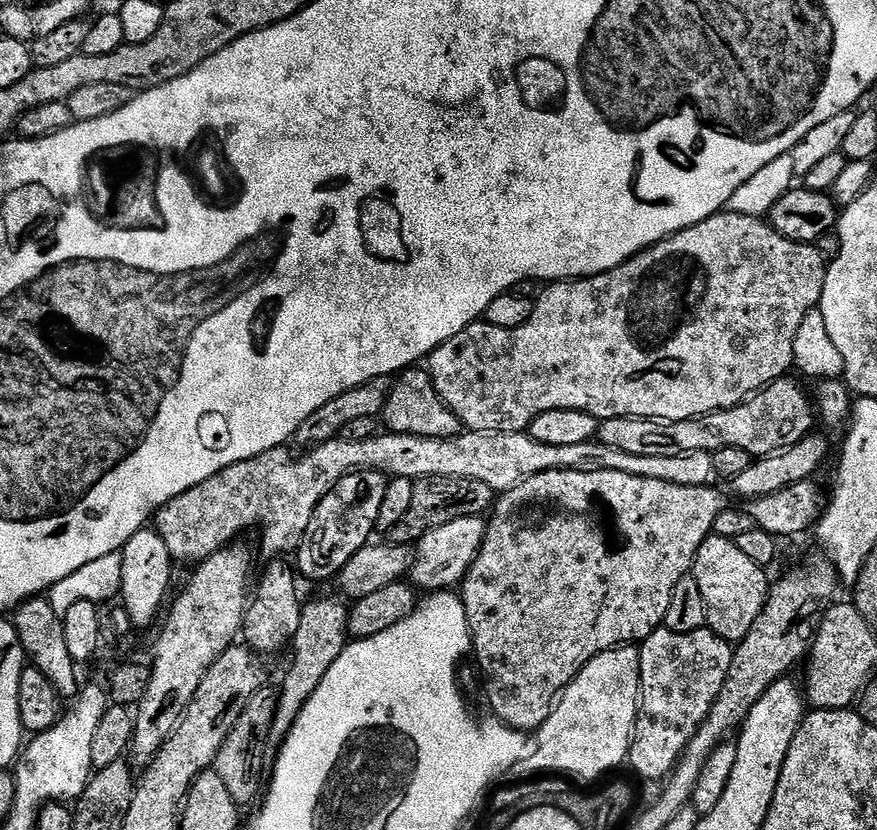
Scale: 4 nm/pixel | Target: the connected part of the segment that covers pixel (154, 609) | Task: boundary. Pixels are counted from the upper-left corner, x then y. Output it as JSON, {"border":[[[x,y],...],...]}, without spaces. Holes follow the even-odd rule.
{"border":[[[145,526],[138,534],[134,534],[134,538],[130,538],[130,542],[124,544],[122,555],[124,561],[119,599],[122,601],[122,607],[130,614],[133,629],[139,630],[139,628],[148,627],[150,620],[156,615],[157,617],[161,615],[169,599],[168,587],[172,584],[174,561],[166,542],[162,542],[162,538],[152,526]],[[164,599],[166,599],[165,604]],[[160,607],[162,607],[161,612]]]}

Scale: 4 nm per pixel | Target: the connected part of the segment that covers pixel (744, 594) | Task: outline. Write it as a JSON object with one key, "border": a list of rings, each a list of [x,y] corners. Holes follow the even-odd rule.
{"border":[[[715,534],[706,537],[690,564],[691,575],[696,577],[698,590],[713,613],[728,616],[728,628],[736,638],[744,636],[764,609],[768,584],[753,557],[742,553],[737,545],[725,536]],[[693,563],[693,564],[692,564]]]}

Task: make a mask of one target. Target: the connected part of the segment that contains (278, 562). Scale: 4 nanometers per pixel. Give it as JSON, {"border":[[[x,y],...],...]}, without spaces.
{"border":[[[276,558],[271,561],[272,565],[265,570],[260,576],[260,585],[255,585],[254,595],[251,597],[250,603],[244,613],[244,627],[242,629],[242,640],[247,647],[251,648],[257,654],[263,652],[280,652],[289,647],[292,639],[298,634],[298,624],[300,622],[300,610],[302,607],[302,599],[300,600],[300,592],[296,589],[296,576],[293,565],[287,564],[287,559]]]}

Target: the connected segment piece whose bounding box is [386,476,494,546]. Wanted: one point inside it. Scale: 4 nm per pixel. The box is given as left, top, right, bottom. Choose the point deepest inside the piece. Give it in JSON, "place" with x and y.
{"place":[436,500]}

